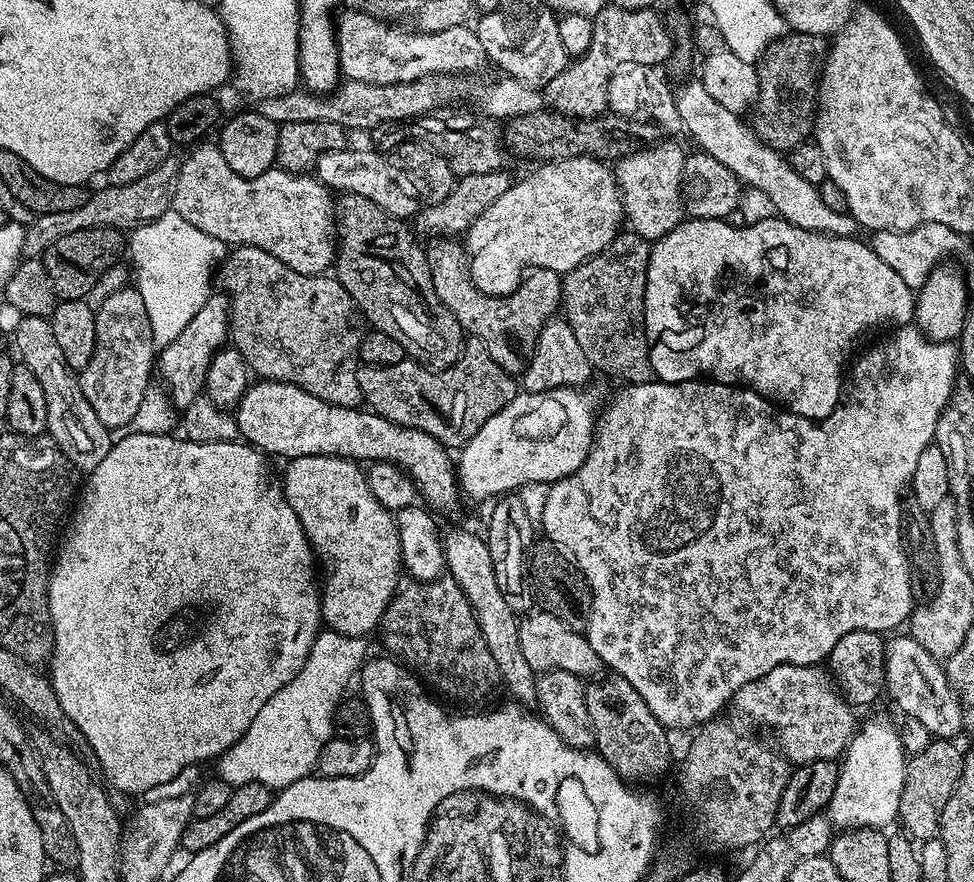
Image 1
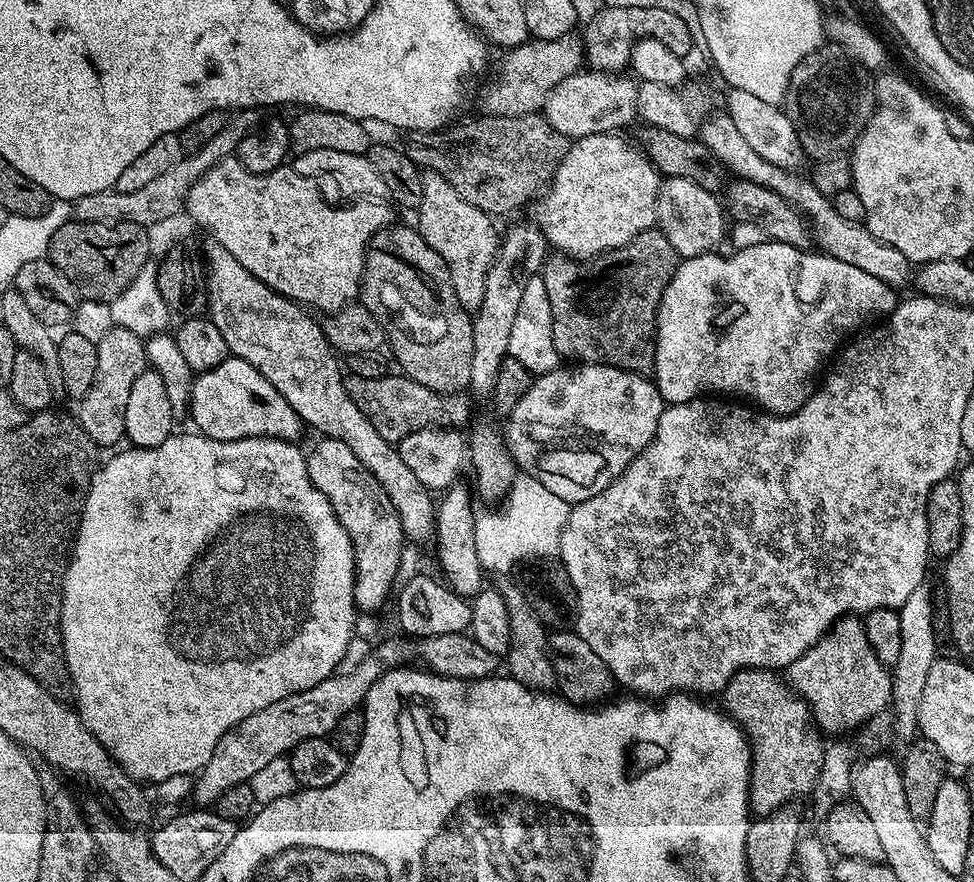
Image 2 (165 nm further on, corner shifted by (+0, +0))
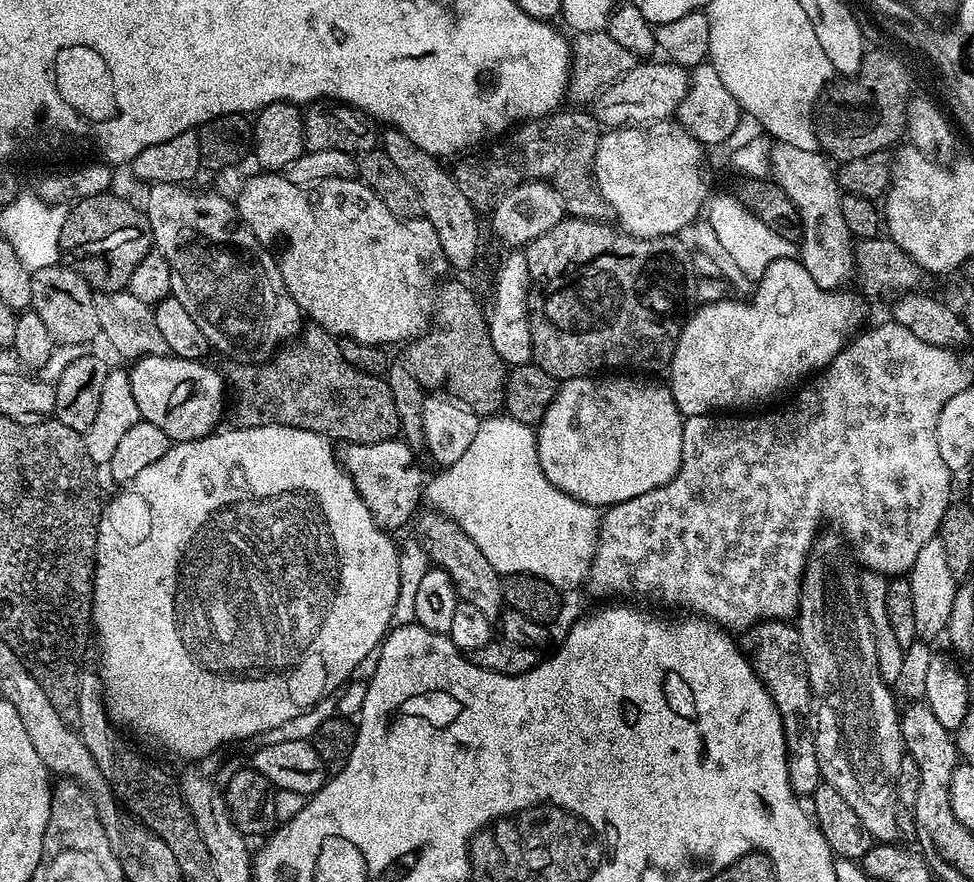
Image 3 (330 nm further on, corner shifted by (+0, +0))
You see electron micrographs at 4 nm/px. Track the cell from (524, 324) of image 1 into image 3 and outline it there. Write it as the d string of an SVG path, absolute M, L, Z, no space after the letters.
M388 126L382 132L382 150L406 174L406 178L418 190L418 198L422 198L423 219L434 226L434 231L438 234L438 242L442 242L442 254L446 254L449 265L453 269L468 268L476 260L476 242L480 238L480 230L476 226L477 209L472 207L472 203L458 190L458 182L451 171L443 168L441 161L435 156L426 154L422 146L414 146L406 134L402 134L397 128Z

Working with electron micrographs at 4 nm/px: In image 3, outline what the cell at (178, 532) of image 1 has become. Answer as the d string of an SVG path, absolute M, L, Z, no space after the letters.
M281 424L258 426L257 428L232 426L229 432L224 431L217 430L210 436L203 436L190 442L173 443L166 450L166 454L162 454L162 458L158 458L158 462L150 462L150 466L146 466L146 470L141 470L135 478L119 489L120 493L109 504L103 505L100 522L96 526L96 574L92 578L92 624L94 625L94 640L100 643L98 677L99 683L102 685L104 709L108 712L108 719L113 724L129 733L137 732L138 735L145 736L146 739L153 740L156 744L161 744L166 751L173 752L174 755L181 756L184 760L200 760L203 756L210 755L215 748L222 747L223 744L232 744L235 740L248 740L251 736L258 735L259 732L272 732L275 728L280 728L283 724L298 719L303 712L310 711L323 696L330 695L335 688L343 689L353 679L352 671L358 666L358 662L365 658L374 647L383 644L385 636L393 627L392 615L398 600L397 541L392 541L388 537L391 535L385 529L377 526L376 519L370 514L370 510L366 510L366 502L362 502L354 482L345 472L337 453L335 451L332 453L333 445L325 437L310 430L291 428Z

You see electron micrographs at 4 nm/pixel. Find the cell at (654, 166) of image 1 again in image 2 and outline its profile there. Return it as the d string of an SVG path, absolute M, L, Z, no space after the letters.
M669 176L661 179L656 199L656 224L670 246L674 247L677 257L688 259L719 249L720 239L726 236L724 220L726 212L717 193L702 190L702 186L698 186L698 182L690 182L690 178Z

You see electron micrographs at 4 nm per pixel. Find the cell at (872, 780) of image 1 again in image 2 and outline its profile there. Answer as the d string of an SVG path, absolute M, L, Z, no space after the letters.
M927 583L918 586L910 598L898 609L902 622L902 654L898 654L896 667L892 674L892 702L890 711L895 716L893 730L897 741L908 742L917 735L916 715L922 698L922 690L926 690L926 678L930 676L930 666L938 658L936 652L936 624L932 621L932 592Z

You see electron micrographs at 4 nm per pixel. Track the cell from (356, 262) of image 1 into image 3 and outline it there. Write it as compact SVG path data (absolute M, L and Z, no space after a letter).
M445 279L439 285L434 296L434 311L430 327L427 332L421 332L407 345L406 365L425 390L439 390L469 408L475 416L491 418L501 411L504 403L506 365L502 358L498 358L494 350L494 342L490 342L485 309L480 309L475 294L462 281L452 279Z

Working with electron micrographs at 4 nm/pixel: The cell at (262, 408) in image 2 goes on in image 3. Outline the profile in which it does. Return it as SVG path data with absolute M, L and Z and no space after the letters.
M167 354L144 356L131 365L128 377L130 390L134 392L134 402L138 402L141 420L158 426L172 442L190 442L203 436L210 436L221 427L220 419L226 416L226 380L206 362L187 360Z

